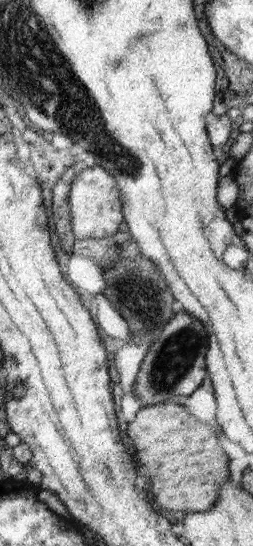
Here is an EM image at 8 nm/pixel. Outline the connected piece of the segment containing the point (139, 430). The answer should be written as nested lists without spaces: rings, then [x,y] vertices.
[[[159,403],[141,407],[136,414],[135,420],[128,424],[127,436],[131,439],[131,442],[133,442],[133,446],[135,446],[134,458],[136,459],[136,463],[139,468],[147,474],[146,485],[149,485],[150,487],[151,498],[154,504],[161,506],[162,510],[170,512],[175,512],[177,510],[183,510],[185,512],[207,512],[207,510],[211,510],[211,506],[215,504],[215,498],[219,498],[219,486],[231,478],[231,476],[229,476],[229,458],[227,458],[227,454],[221,452],[221,448],[219,448],[218,433],[208,424],[201,424],[201,422],[195,419],[195,416],[191,415],[183,405],[175,403]]]

